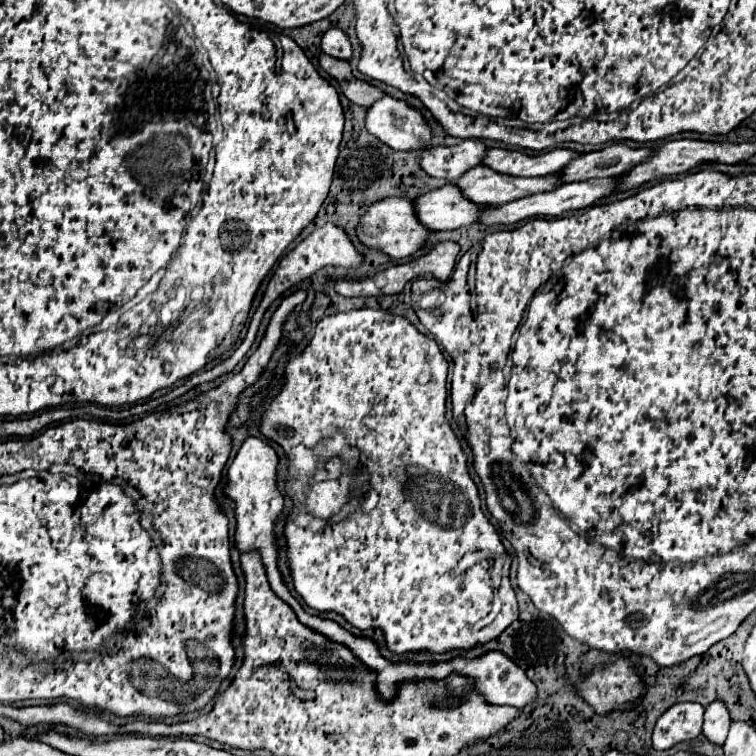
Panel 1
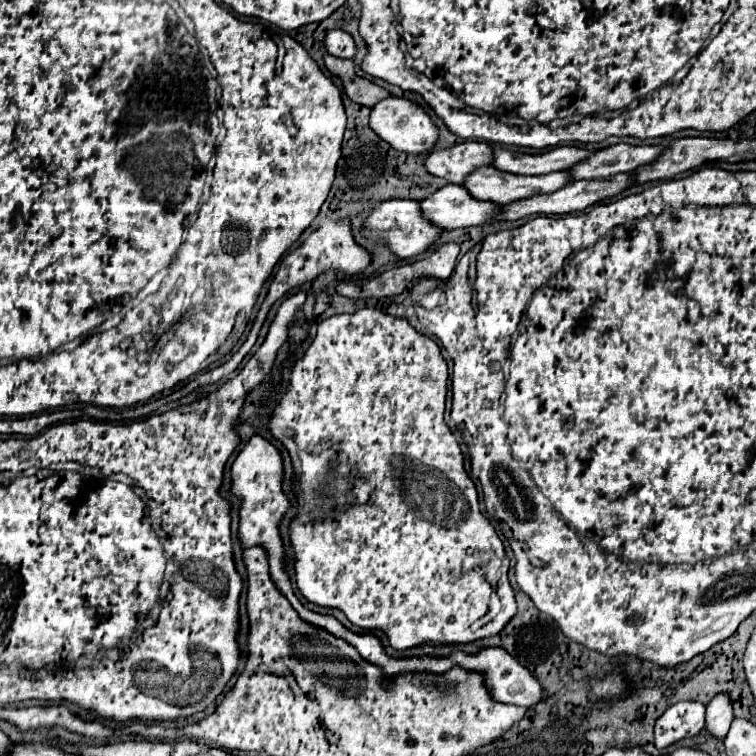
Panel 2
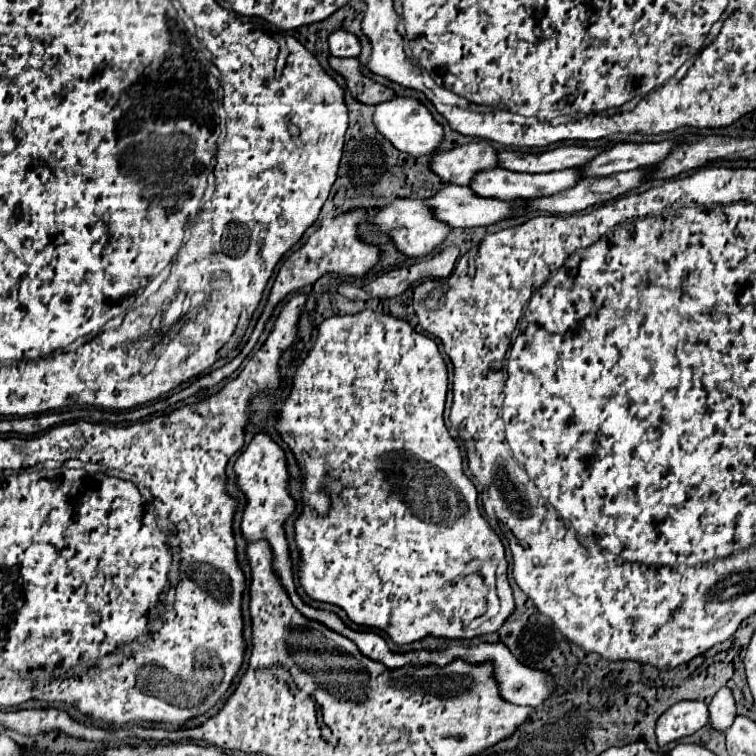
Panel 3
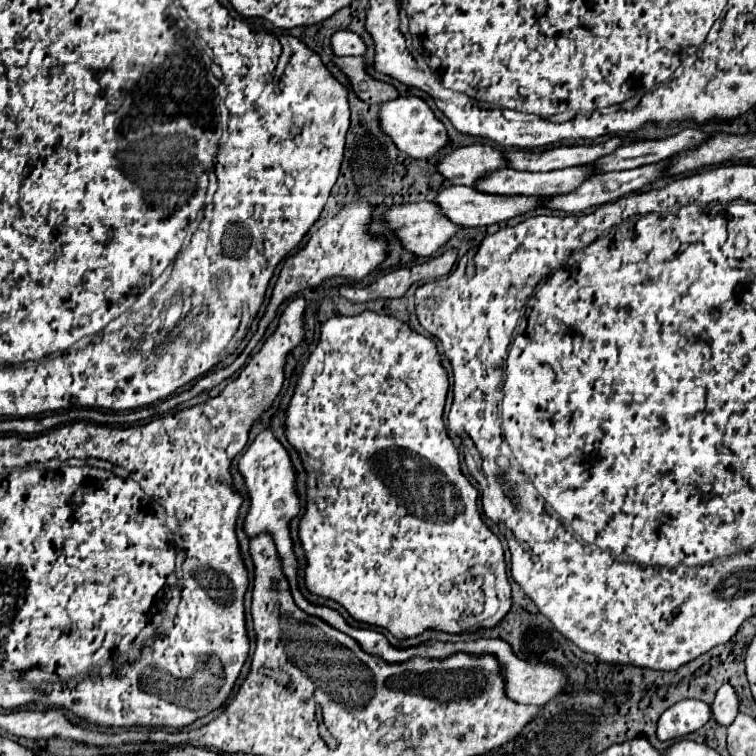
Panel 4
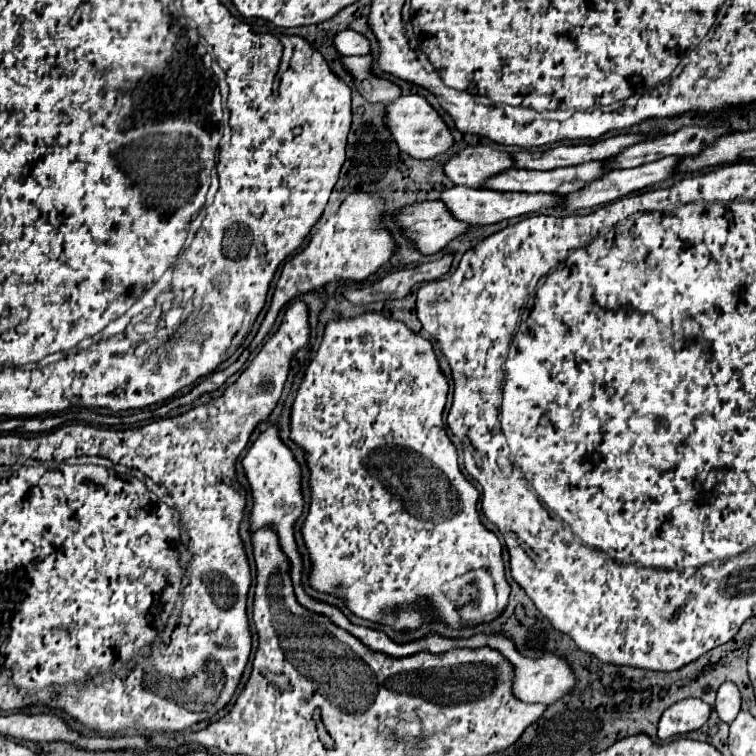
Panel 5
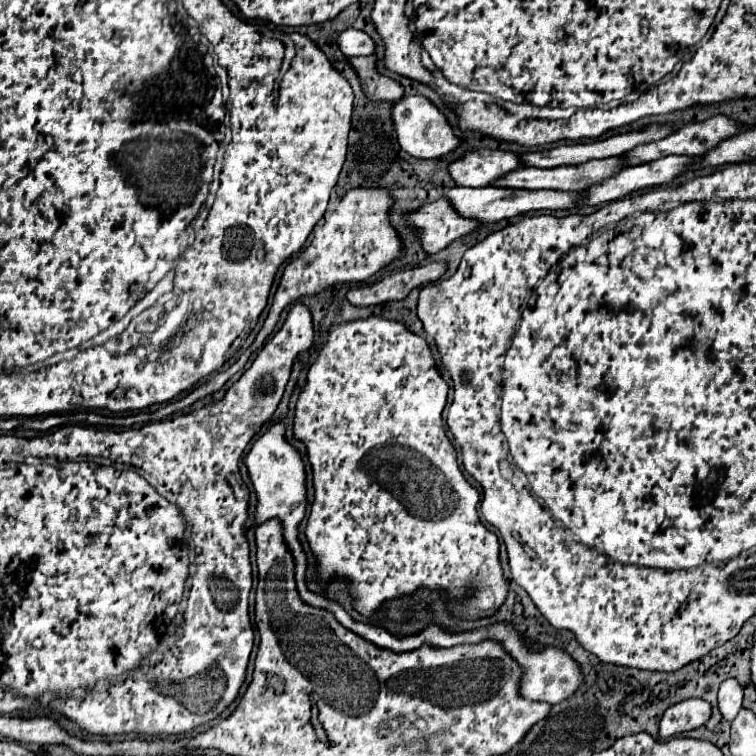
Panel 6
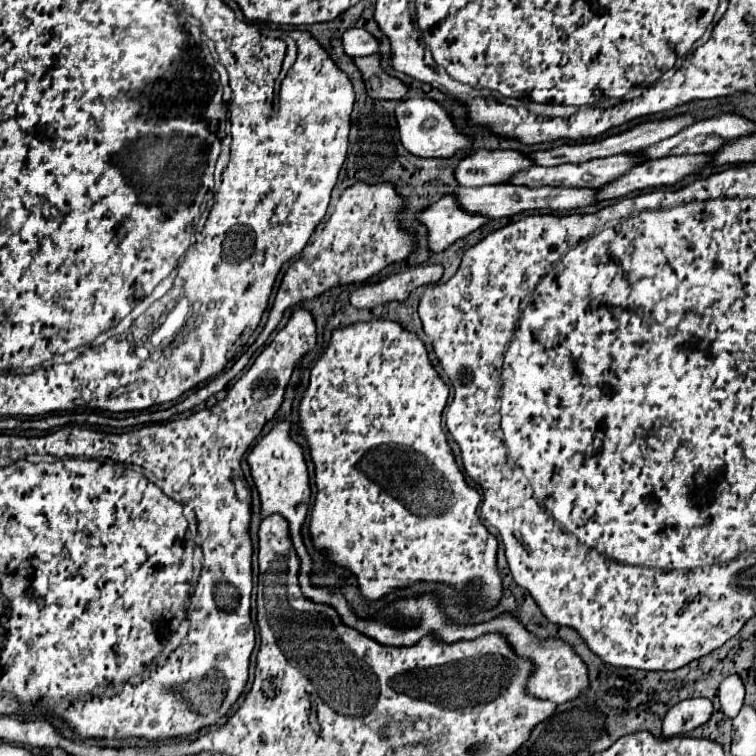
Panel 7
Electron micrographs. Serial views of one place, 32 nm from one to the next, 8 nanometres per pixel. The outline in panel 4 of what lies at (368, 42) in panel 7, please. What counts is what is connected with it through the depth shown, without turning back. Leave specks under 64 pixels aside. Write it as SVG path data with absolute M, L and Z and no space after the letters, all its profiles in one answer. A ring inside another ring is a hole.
M340 30L330 38L332 44L332 52L336 56L362 56L366 46L362 42L362 38L350 30Z

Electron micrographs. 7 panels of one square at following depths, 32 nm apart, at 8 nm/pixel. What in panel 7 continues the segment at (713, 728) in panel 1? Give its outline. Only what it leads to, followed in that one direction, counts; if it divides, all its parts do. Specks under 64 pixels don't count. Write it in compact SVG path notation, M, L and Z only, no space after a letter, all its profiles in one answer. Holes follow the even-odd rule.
M736 674L728 676L720 684L718 698L720 698L720 706L722 706L724 716L734 718L740 712L742 704L744 704L744 682Z

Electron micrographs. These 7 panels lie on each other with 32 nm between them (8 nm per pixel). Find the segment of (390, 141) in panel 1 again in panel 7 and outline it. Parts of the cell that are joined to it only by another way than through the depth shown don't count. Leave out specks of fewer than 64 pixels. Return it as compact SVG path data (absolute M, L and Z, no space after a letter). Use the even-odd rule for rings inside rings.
M404 98L404 102L400 102L396 106L396 124L398 124L398 134L400 134L400 142L404 144L404 148L408 152L412 152L414 156L420 158L436 158L436 156L446 156L448 154L456 154L462 148L468 148L472 142L468 136L464 136L462 132L458 132L450 120L450 116L446 114L446 110L436 104L430 98Z

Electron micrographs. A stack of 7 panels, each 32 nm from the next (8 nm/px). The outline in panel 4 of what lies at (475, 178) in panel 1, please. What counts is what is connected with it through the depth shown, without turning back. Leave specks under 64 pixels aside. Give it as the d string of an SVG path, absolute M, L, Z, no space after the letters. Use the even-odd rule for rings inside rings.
M590 166L562 168L544 174L502 168L488 172L488 176L480 178L474 188L496 196L558 196L578 188L586 178L590 178L590 174Z

